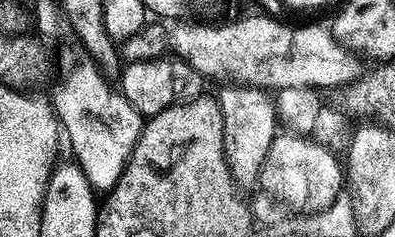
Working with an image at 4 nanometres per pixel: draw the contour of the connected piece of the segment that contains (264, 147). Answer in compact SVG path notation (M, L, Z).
M238 82L228 83L228 88L217 92L217 99L223 119L223 149L227 165L240 186L259 183L259 170L265 160L265 154L271 152L271 143L277 135L277 113L275 101L270 91Z

